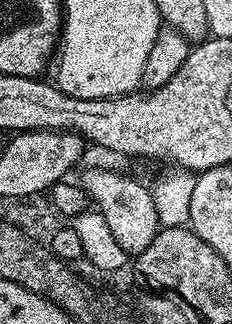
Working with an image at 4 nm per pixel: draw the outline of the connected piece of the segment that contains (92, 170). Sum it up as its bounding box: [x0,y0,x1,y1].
[78,167,161,257]

